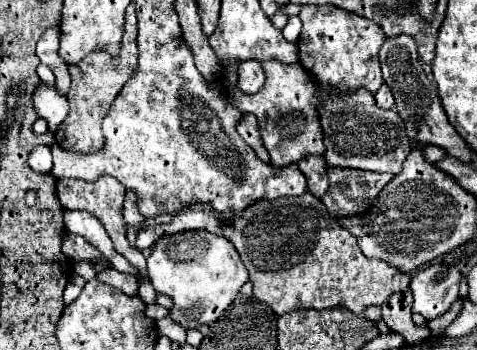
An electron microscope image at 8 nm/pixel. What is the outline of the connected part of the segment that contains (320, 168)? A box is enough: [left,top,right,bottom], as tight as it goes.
[299,155,329,197]

